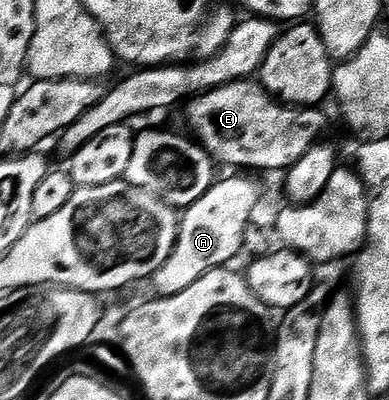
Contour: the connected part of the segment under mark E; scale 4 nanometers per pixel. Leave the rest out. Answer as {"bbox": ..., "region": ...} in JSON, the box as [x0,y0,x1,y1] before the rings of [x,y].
{"bbox":[185,80,327,172],"region":[[[255,80],[230,82],[198,94],[186,103],[185,109],[190,133],[212,159],[227,166],[244,166],[247,172],[286,171],[287,167],[297,164],[309,148],[316,146],[327,130],[327,118],[322,109],[288,106],[273,98]]]}

